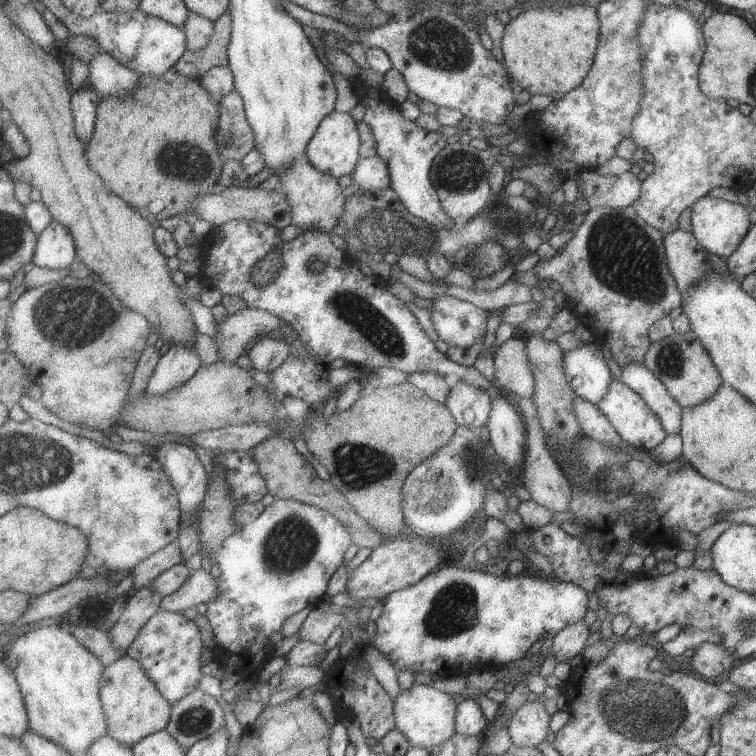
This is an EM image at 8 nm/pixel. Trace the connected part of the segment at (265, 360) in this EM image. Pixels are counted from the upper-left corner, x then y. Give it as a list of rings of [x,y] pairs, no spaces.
[[[262,338],[249,356],[256,369],[269,374],[281,368],[293,354],[292,344],[280,338]]]

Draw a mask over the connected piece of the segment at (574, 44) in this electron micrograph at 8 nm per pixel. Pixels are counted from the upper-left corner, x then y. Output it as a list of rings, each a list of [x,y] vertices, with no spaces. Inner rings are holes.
[[[587,5],[534,8],[507,24],[502,38],[506,68],[533,95],[567,94],[592,70],[599,42],[597,8]]]

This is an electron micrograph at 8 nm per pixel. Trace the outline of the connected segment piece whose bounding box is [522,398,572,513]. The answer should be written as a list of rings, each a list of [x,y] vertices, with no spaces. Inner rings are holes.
[[[528,398],[528,445],[527,460],[524,466],[525,475],[522,485],[532,495],[532,501],[544,506],[552,513],[567,512],[571,503],[571,486],[570,480],[563,473],[561,466],[553,457],[548,445],[546,444],[546,434],[539,424],[539,414],[531,398]]]

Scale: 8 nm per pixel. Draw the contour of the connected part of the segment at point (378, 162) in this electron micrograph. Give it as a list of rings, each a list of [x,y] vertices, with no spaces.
[[[380,154],[363,158],[354,178],[355,183],[366,191],[388,189],[393,184],[391,166]]]

